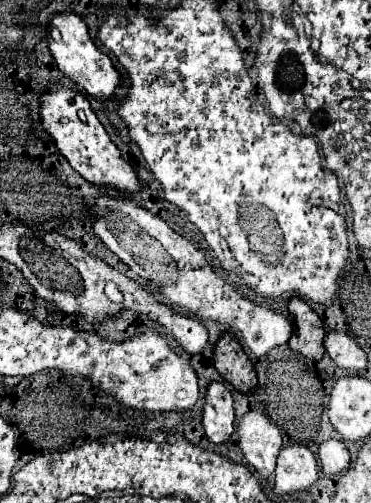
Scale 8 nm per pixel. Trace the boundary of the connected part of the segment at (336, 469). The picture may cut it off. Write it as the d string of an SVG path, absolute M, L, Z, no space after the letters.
M326 440L320 444L318 450L318 458L320 458L320 470L322 476L336 480L342 472L346 472L350 468L350 454L344 446L344 442L340 440Z

